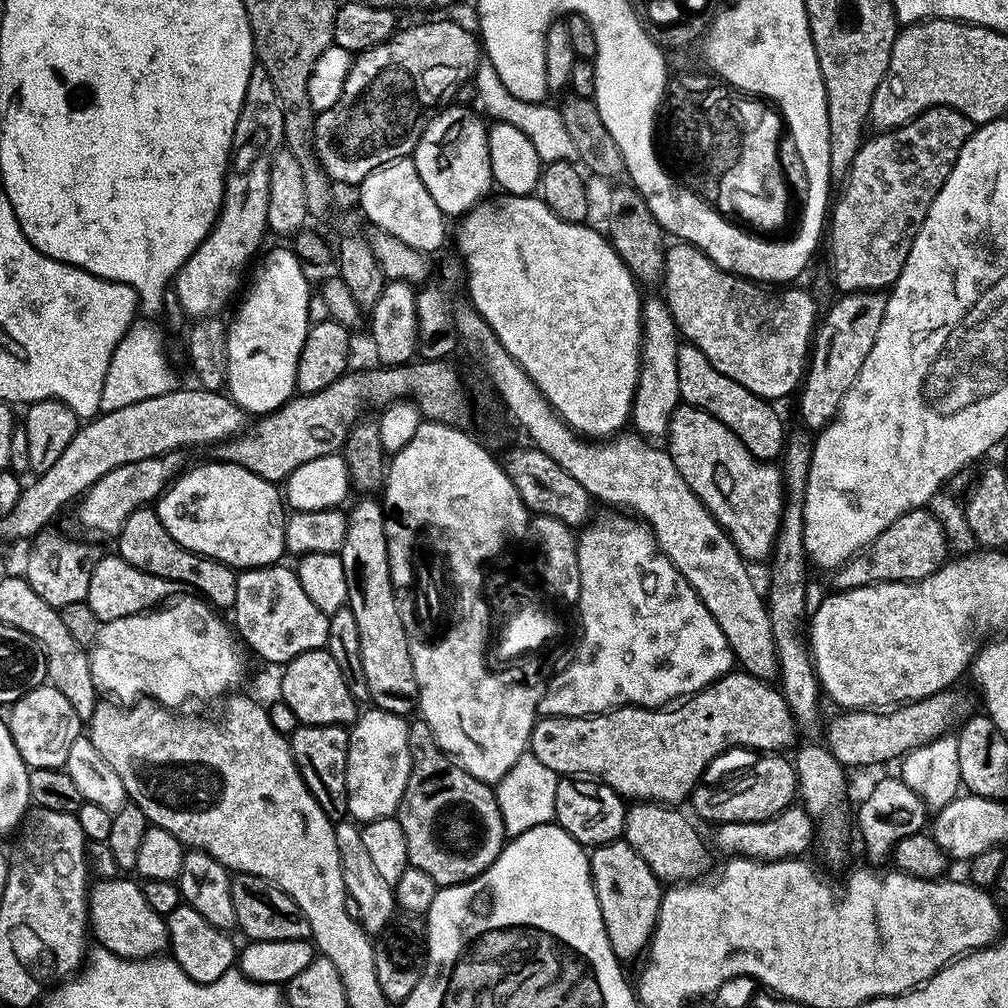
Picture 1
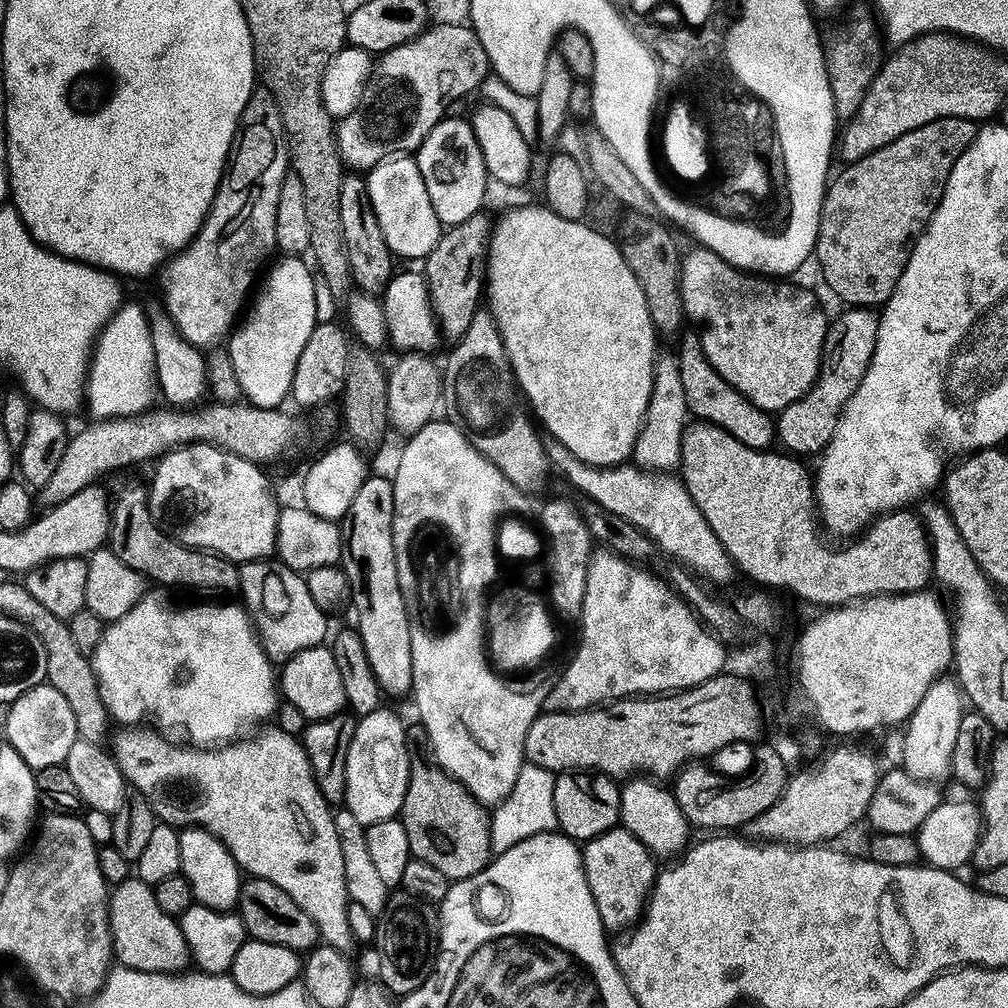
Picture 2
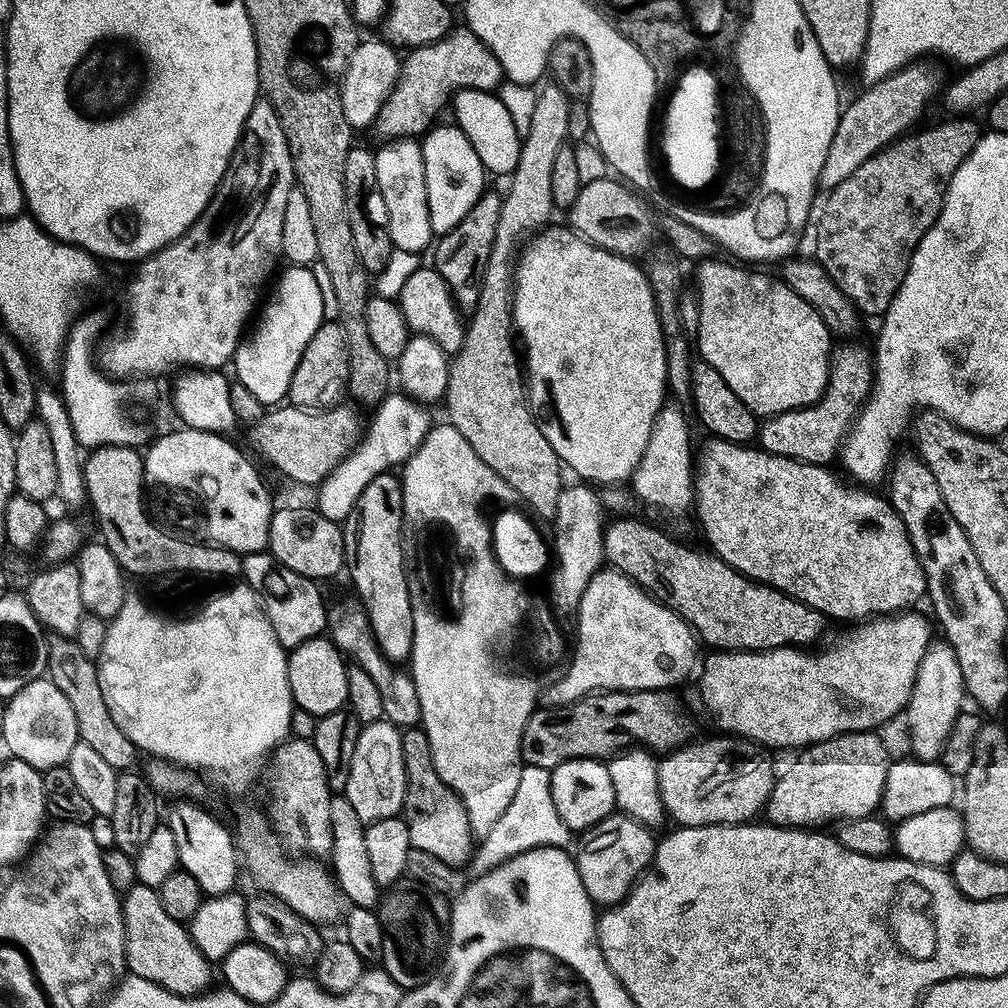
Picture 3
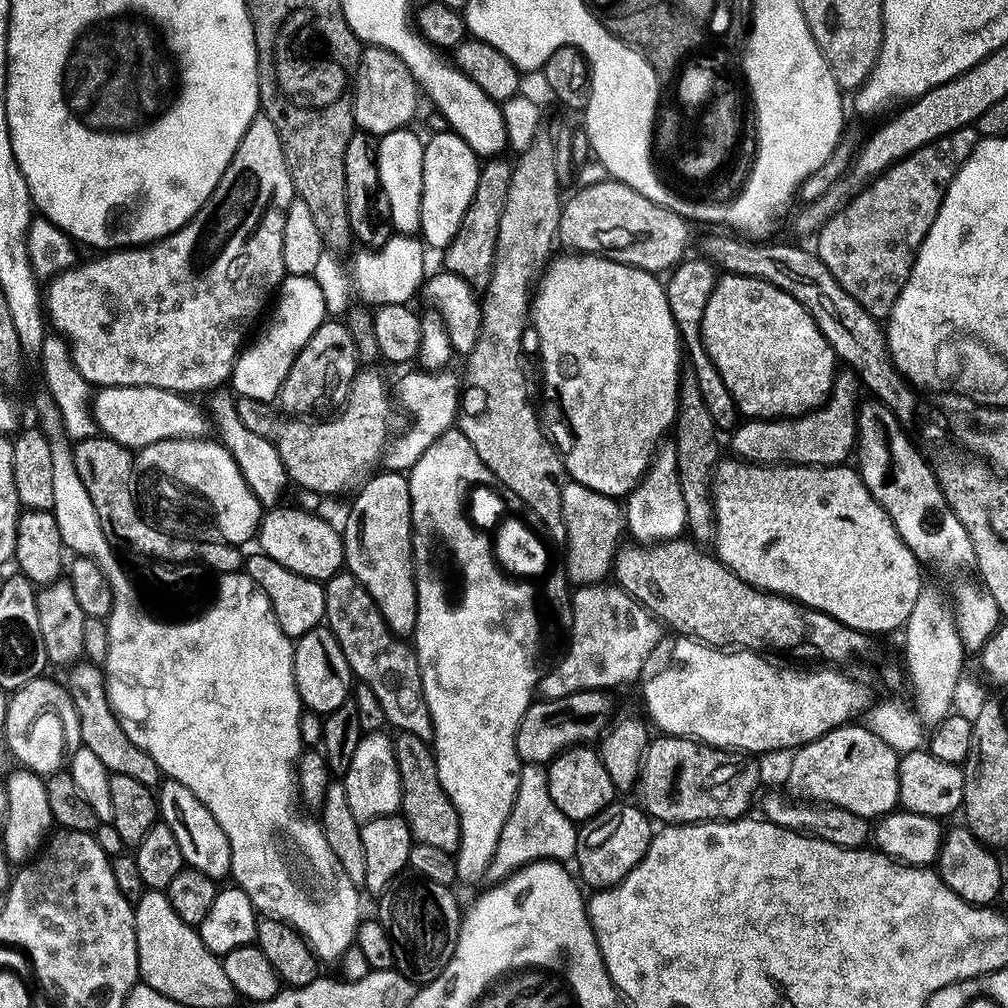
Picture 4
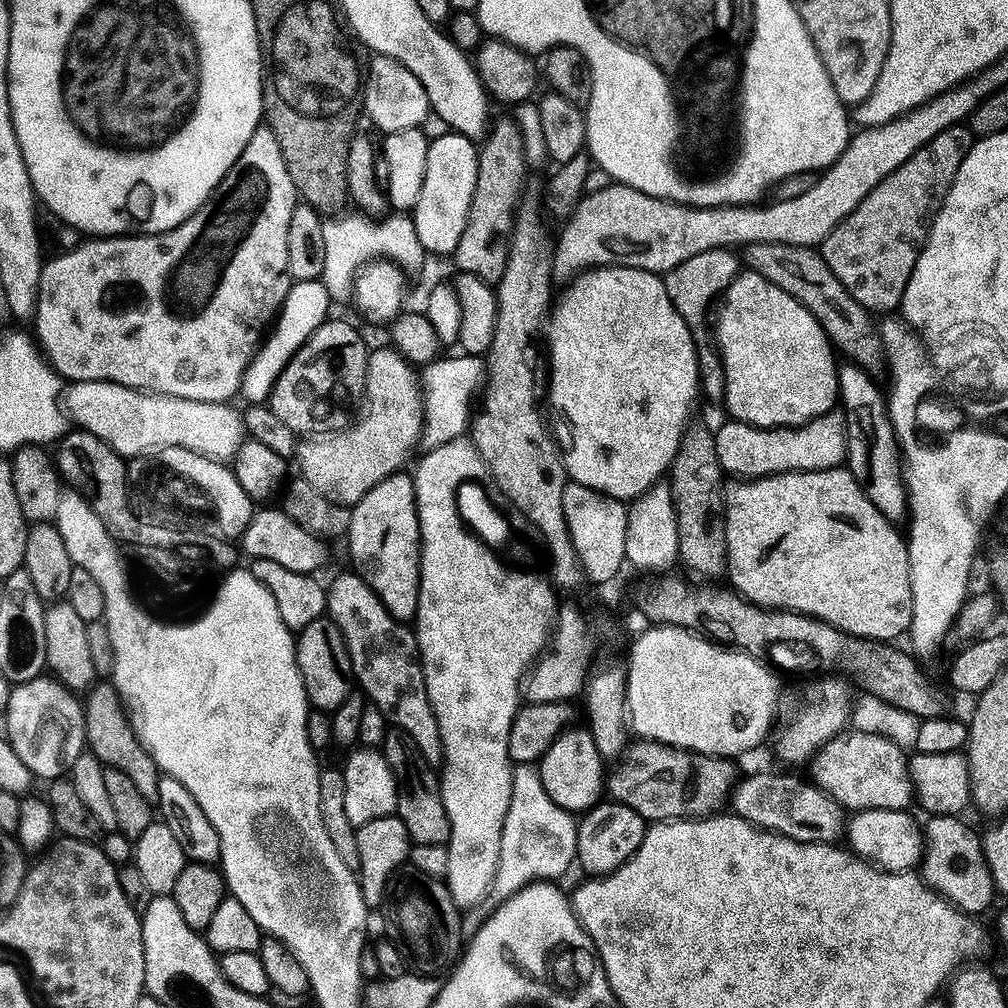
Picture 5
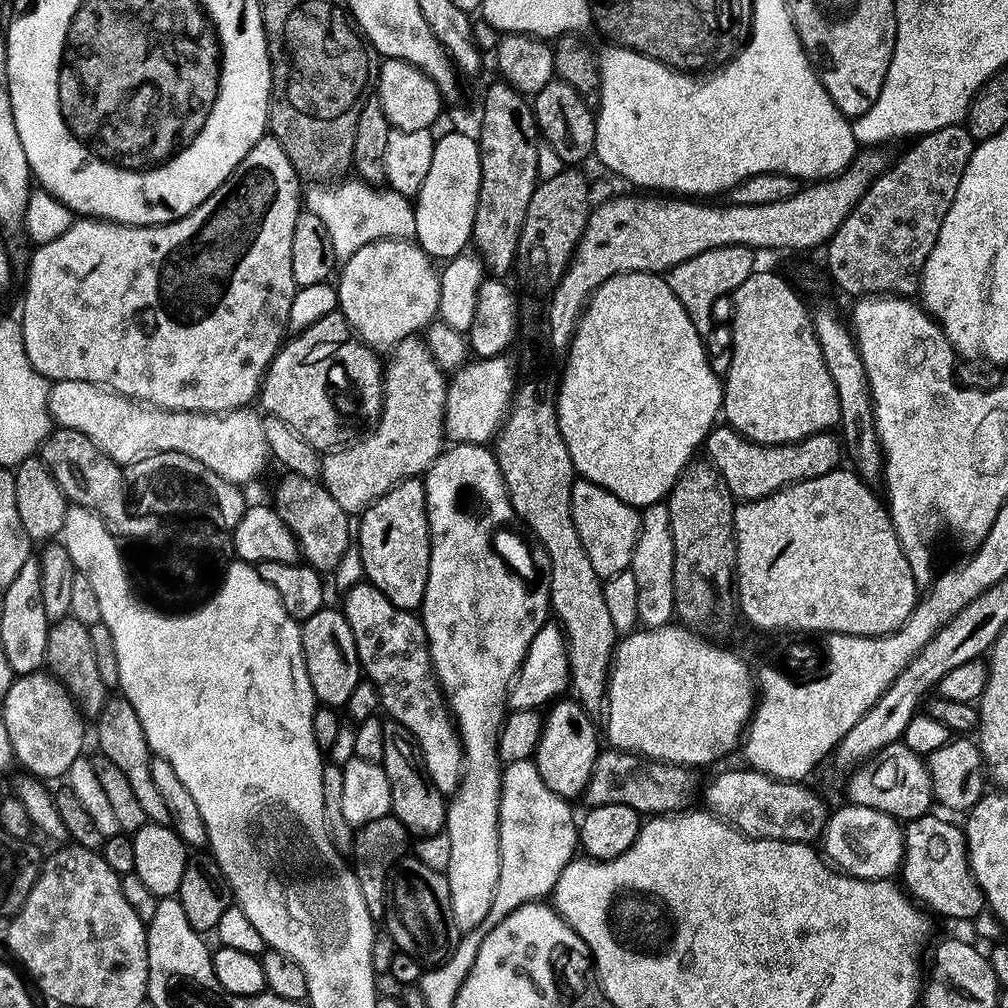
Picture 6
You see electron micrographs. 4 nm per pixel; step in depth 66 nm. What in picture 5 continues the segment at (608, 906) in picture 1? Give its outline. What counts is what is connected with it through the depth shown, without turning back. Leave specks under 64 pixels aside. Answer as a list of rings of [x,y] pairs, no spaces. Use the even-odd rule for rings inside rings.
[[[601,802],[579,817],[576,825],[575,863],[589,877],[608,876],[622,867],[642,846],[646,822],[638,810],[615,802]],[[608,803],[608,804],[607,804]]]

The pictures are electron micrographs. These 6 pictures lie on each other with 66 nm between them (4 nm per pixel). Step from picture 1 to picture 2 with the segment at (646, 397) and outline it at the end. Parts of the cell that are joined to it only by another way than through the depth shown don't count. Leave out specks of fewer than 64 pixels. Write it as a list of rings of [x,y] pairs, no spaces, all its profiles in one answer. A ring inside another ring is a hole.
[[[657,355],[650,402],[646,406],[636,445],[632,447],[631,459],[636,467],[657,474],[668,474],[679,469],[682,434],[689,423],[690,413],[686,406],[686,394],[682,390],[682,377],[678,375],[676,356]]]

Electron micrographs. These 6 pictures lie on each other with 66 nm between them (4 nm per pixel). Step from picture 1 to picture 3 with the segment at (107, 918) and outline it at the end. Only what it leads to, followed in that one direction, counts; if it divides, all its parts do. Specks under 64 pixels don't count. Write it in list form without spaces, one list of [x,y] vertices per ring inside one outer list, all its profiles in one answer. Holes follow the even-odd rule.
[[[138,882],[129,892],[123,893],[122,903],[124,905],[124,929],[126,930],[124,963],[127,971],[138,978],[146,978],[179,996],[201,995],[211,985],[208,983],[212,980],[213,965],[202,954],[202,950],[194,946],[187,927],[166,914],[157,889]]]

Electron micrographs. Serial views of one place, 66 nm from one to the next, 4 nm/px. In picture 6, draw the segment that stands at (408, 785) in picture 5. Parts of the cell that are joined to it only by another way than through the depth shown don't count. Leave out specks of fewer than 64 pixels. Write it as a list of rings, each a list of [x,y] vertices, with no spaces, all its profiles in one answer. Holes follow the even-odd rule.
[[[388,722],[384,726],[386,738],[386,754],[383,768],[389,779],[390,794],[392,795],[391,815],[406,826],[413,837],[433,836],[445,831],[448,818],[448,804],[444,796],[435,788],[434,782],[427,774],[426,766],[421,761],[420,749],[413,743],[410,730],[402,725]]]

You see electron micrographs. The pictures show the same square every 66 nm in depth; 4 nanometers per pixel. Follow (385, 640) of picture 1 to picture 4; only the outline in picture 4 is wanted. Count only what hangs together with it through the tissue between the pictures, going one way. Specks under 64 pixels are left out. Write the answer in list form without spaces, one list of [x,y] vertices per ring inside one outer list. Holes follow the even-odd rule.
[[[377,471],[359,485],[356,494],[352,509],[342,523],[347,571],[373,598],[393,635],[397,638],[411,637],[416,631],[418,598],[416,568],[412,564],[412,507],[407,475]]]

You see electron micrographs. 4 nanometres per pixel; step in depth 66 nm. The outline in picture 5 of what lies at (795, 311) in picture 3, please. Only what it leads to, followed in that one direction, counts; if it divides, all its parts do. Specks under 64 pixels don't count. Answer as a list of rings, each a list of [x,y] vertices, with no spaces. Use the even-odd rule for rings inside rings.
[[[744,270],[732,279],[730,286],[723,292],[719,304],[720,313],[717,316],[715,313],[714,316],[714,343],[720,349],[720,357],[724,363],[724,377],[726,378],[726,390],[722,404],[723,407],[728,407],[727,415],[731,419],[741,420],[755,428],[797,428],[800,424],[806,424],[837,407],[840,387],[838,386],[838,360],[832,357],[834,345],[814,318],[814,314],[810,314],[810,310],[806,310],[806,306],[802,306],[802,302],[790,298],[790,294],[786,294],[786,290],[782,290],[778,286],[774,286],[774,282],[762,278],[762,274]]]

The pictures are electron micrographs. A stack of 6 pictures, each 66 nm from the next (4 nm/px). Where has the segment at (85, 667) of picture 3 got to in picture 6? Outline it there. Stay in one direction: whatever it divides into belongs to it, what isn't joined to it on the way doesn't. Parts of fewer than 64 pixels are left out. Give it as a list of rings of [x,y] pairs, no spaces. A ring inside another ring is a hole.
[[[113,695],[104,701],[104,708],[101,709],[100,715],[95,717],[94,724],[96,724],[96,744],[100,747],[99,755],[114,762],[114,766],[122,770],[122,775],[129,780],[148,821],[171,825],[170,810],[166,807],[162,794],[158,794],[158,785],[154,782],[152,773],[154,753],[146,742],[146,734],[142,730],[142,722],[138,722],[138,714],[134,714],[134,706],[130,706],[130,702],[124,699],[123,695]]]

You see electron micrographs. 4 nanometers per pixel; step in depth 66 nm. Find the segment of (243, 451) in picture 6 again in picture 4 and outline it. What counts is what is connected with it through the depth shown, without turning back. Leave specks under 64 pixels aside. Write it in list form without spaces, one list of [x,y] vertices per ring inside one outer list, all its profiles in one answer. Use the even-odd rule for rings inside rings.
[[[122,386],[121,388],[101,387],[91,397],[90,409],[96,427],[105,436],[129,450],[139,450],[154,442],[162,442],[170,438],[191,440],[205,435],[210,424],[205,409],[191,404],[187,395],[179,392],[167,392],[161,388],[139,388],[138,386]]]

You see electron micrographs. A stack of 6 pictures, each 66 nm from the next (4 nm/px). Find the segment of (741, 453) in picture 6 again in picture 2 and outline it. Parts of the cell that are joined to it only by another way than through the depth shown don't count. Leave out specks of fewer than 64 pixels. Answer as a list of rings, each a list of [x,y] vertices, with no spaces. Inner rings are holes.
[[[849,307],[840,317],[828,325],[824,339],[824,355],[820,361],[818,378],[814,386],[798,402],[790,402],[775,417],[776,440],[781,449],[797,457],[815,457],[834,438],[834,430],[844,412],[846,402],[858,390],[862,378],[866,378],[868,363],[876,345],[876,331],[880,325],[877,313],[870,308]]]

